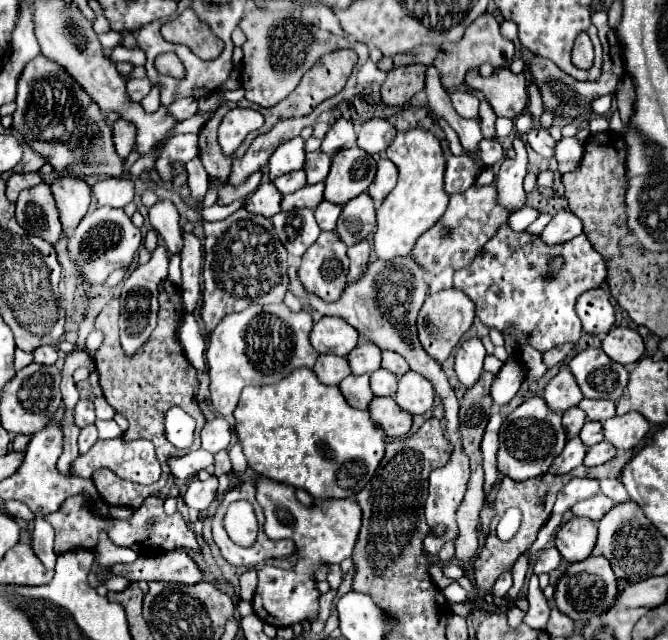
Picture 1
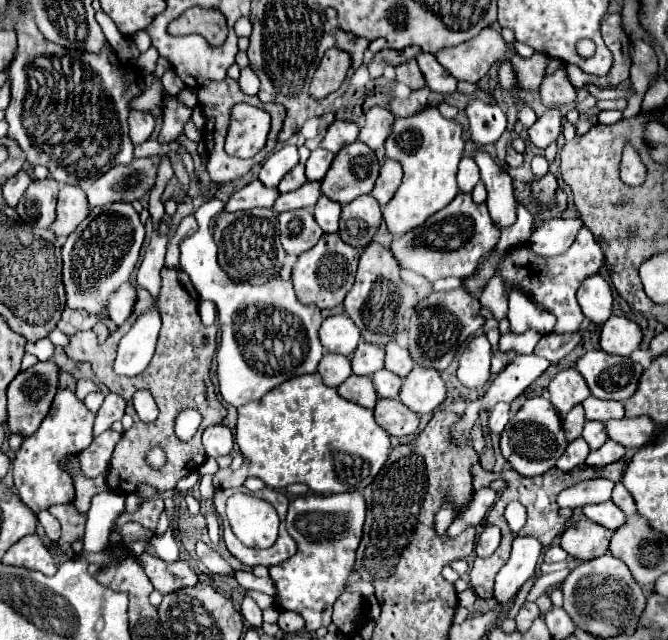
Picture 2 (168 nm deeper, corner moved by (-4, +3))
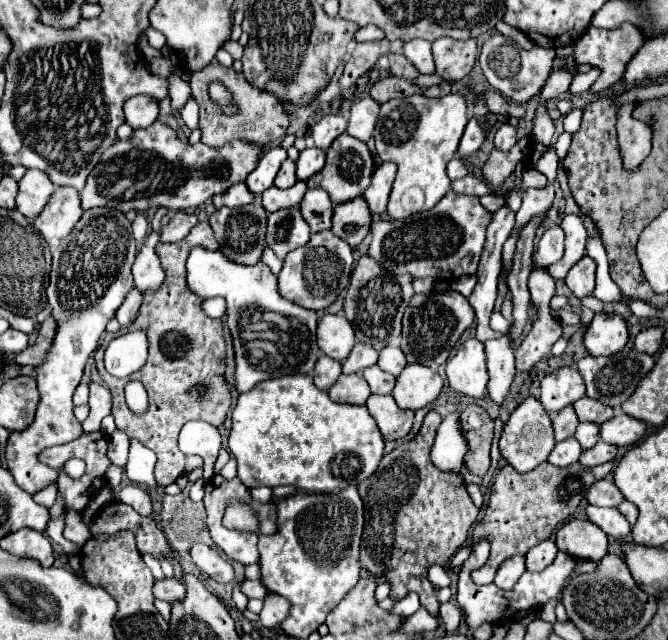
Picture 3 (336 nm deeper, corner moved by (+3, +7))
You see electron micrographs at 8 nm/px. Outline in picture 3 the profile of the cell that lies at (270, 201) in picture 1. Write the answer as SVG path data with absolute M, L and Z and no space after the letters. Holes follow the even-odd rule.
M239 182L239 184L231 186L227 192L213 196L213 204L215 204L215 208L223 208L223 206L229 206L229 208L247 206L247 204L253 202L253 200L255 200L255 194L249 192L249 188L247 188L245 182Z

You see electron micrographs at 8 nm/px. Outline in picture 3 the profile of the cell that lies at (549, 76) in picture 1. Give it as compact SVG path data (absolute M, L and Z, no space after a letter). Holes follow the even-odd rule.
M623 22L615 30L605 30L605 28L591 26L585 32L585 36L581 36L575 42L575 46L573 46L573 58L575 58L575 64L591 64L593 68L599 68L601 70L599 78L591 86L591 90L595 94L599 94L599 92L603 92L605 88L609 88L613 82L617 82L625 74L625 66L629 64L629 60L635 56L635 52L641 46L643 46L641 30L635 24L631 24L631 22Z

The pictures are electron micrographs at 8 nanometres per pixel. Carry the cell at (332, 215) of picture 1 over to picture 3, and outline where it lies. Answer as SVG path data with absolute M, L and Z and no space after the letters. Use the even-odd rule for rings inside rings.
M307 190L301 202L301 214L305 222L311 226L311 232L321 232L331 228L333 204L325 190Z

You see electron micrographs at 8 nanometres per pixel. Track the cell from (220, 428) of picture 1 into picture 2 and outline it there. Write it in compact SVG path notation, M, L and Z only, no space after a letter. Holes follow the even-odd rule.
M216 424L216 426L210 426L204 430L202 444L204 444L208 456L218 458L218 456L226 456L232 452L234 436L232 436L230 428L226 428L224 424Z

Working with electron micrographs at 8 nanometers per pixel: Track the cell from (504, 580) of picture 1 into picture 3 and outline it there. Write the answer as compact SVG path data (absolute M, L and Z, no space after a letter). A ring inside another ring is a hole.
M515 554L507 560L503 560L503 564L499 566L499 570L495 574L495 586L499 586L501 590L509 590L517 584L517 580L521 578L523 572L525 572L525 556Z

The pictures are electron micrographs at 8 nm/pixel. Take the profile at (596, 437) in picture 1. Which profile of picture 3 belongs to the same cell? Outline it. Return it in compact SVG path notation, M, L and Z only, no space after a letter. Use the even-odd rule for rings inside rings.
M581 422L577 432L575 432L575 438L579 440L583 450L593 448L599 442L599 426L593 422Z

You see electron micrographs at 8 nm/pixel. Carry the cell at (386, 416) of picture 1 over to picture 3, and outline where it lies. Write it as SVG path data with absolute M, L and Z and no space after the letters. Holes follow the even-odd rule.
M371 394L367 400L367 410L375 418L383 438L399 440L405 438L413 426L413 410L403 410L395 404L393 396Z

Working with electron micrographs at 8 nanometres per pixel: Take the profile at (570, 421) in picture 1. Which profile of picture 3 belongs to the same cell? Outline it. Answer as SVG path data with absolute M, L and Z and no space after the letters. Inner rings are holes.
M567 406L567 408L563 408L561 412L553 414L551 420L553 420L555 440L557 440L557 442L561 442L561 440L565 440L565 438L571 438L571 436L575 434L575 430L577 430L577 424L579 424L573 406Z

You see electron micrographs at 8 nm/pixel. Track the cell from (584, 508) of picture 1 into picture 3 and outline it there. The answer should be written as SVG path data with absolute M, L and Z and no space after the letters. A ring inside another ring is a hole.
M587 506L587 518L601 526L603 532L607 532L607 536L611 538L625 538L631 532L629 522L625 520L625 516L621 516L621 512L617 508L601 508L601 506Z

